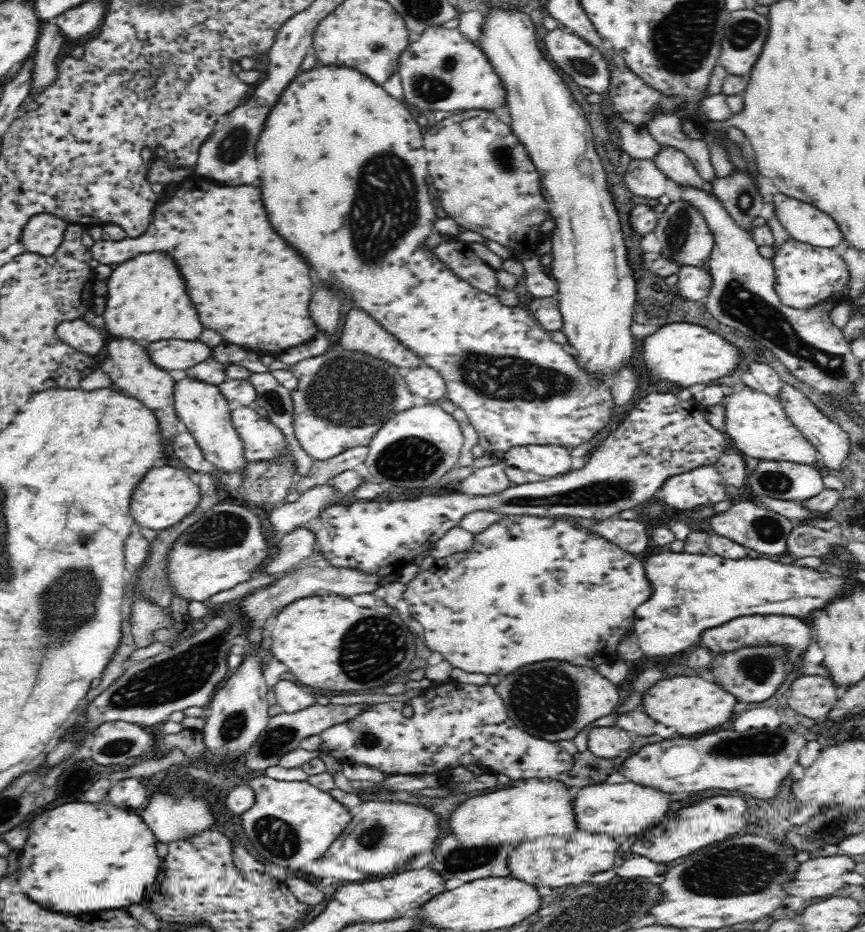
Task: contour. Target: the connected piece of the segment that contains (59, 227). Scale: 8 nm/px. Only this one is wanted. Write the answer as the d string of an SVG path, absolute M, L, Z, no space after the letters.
M50 214L34 215L22 228L19 242L26 251L40 256L52 256L62 242L67 224Z

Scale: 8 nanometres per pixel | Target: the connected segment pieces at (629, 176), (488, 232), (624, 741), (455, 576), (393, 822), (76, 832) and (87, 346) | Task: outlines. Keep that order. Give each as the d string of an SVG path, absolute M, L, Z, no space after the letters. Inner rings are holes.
M632 159L623 173L626 186L635 196L658 199L666 194L666 175L653 160Z
M472 109L444 118L424 134L424 146L434 152L428 170L434 178L432 184L438 190L440 206L457 224L507 248L514 232L538 230L550 219L536 165L511 126L492 111ZM504 146L514 150L510 152L518 164L514 174L504 170Z
M595 726L586 730L588 749L600 758L614 758L632 748L628 732L613 726Z
M528 514L503 516L500 520L490 524L483 531L474 534L474 545L471 550L436 559L433 566L422 570L406 584L406 590L403 592L406 613L422 625L424 642L431 651L440 652L453 668L476 672L476 674L504 674L504 676L526 664L544 662L544 660L564 660L568 664L590 666L590 668L596 668L596 666L608 664L608 662L616 662L622 636L628 632L632 633L630 626L634 622L634 608L640 606L642 602L646 602L650 596L652 596L652 588L644 574L642 560L634 558L630 552L618 547L607 538L591 532L590 528L581 528L580 525L576 525L574 522L569 523L569 521L564 523L557 517L530 516Z
M367 801L360 804L360 812L351 818L338 839L330 845L330 850L312 863L312 875L316 878L336 878L342 882L368 880L374 876L384 876L390 872L401 871L403 864L409 864L417 854L434 849L434 840L440 834L440 820L434 812L425 807L402 802Z
M104 800L96 804L70 802L54 810L36 816L30 822L30 834L26 839L18 864L20 893L26 894L36 904L52 908L54 912L80 914L124 909L140 905L148 894L150 885L156 882L162 858L156 852L154 831L139 816L137 811L114 806Z
M82 318L61 322L57 327L60 340L86 355L95 356L106 349L107 336L89 326Z

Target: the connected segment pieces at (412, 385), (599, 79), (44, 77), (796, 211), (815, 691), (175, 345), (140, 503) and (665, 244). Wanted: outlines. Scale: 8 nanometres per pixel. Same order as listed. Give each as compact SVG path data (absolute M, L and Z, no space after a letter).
M426 365L404 371L404 381L412 394L428 399L431 404L437 404L447 396L442 375Z
M558 27L548 30L543 42L557 69L568 74L576 84L601 95L608 90L610 69L607 60L588 41Z
M53 21L45 22L42 34L37 40L35 52L31 56L33 60L33 67L30 70L32 84L28 88L28 96L32 100L57 79L60 70L58 70L56 58L62 50L62 44L64 44L64 35L58 26L54 25Z
M780 192L774 193L772 201L774 218L790 239L824 248L832 248L844 240L836 221L818 207Z
M806 675L797 677L791 684L789 708L808 718L820 718L830 712L838 700L838 686L831 676Z
M160 340L144 344L150 361L160 369L186 370L210 357L212 348L200 341Z
M160 466L160 468L152 468L152 472L144 476L140 486L132 494L130 514L140 526L158 531L176 524L186 514L190 516L190 512L196 508L200 499L200 486L192 482L188 473L183 469L172 468L172 466Z
M682 199L666 205L663 213L658 215L653 232L661 246L659 252L682 267L692 265L695 268L702 268L710 258L715 243L714 235L702 213L693 204Z

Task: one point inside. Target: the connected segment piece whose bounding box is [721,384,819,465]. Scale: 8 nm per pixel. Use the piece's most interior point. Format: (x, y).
(756, 423)

